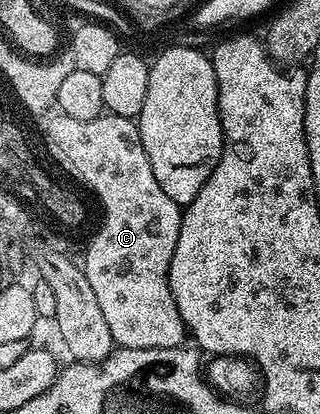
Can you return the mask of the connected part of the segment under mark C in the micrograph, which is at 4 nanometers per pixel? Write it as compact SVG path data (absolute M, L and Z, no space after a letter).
M103 112L94 122L90 119L55 121L53 129L50 129L50 148L54 150L52 159L62 161L71 172L98 189L110 211L102 236L94 241L93 249L84 249L84 268L96 295L96 303L100 303L100 311L108 322L108 331L112 331L115 346L123 349L179 348L185 342L182 340L187 340L188 330L184 319L180 319L176 299L172 299L170 264L172 251L176 251L176 239L180 239L182 209L168 199L168 195L164 195L164 187L156 183L152 163L148 163L148 155L140 139L137 120Z

